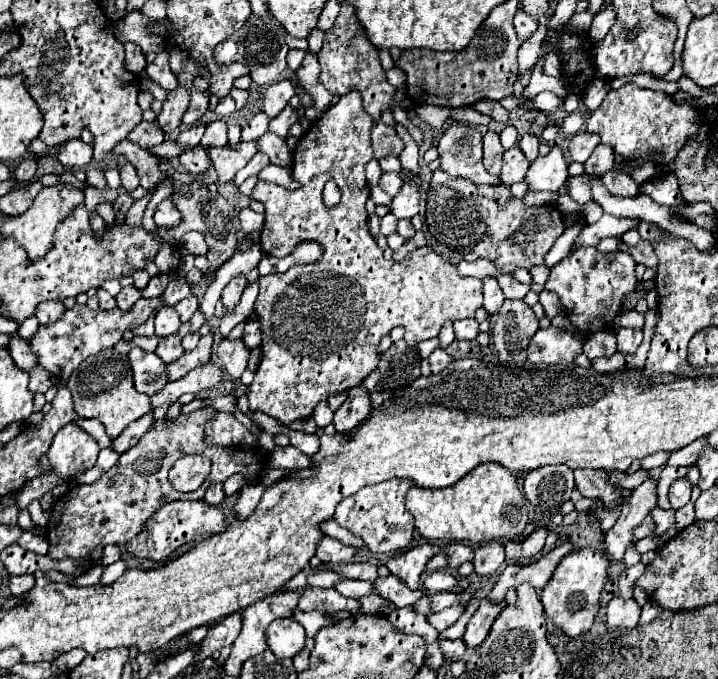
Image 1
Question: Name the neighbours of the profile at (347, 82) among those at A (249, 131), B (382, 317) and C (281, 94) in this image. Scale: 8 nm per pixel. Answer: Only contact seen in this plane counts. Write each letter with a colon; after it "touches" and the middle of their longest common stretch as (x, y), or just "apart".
A: apart
B: touches (362, 101)
C: apart

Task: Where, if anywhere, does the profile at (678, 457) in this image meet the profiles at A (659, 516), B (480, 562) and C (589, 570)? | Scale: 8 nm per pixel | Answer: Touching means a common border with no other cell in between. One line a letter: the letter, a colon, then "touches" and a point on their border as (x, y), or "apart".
A: apart
B: apart
C: apart

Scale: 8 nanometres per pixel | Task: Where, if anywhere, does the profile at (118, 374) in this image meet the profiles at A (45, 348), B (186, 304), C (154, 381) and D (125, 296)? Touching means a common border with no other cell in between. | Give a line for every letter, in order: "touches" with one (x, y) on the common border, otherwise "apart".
A: touches (87, 358)
B: apart
C: touches (133, 381)
D: apart

